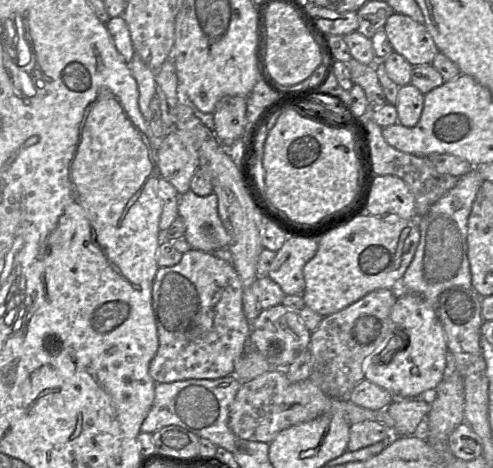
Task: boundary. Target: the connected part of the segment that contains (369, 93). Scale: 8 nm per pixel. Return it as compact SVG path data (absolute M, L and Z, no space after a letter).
M354 58L348 62L348 67L353 83L363 88L371 112L383 107L387 103L387 99L375 67L363 64Z

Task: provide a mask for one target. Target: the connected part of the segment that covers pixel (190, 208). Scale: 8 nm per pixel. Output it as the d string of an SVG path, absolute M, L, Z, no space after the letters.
M191 190L181 194L178 215L184 219L184 238L193 249L214 252L228 247L231 237L219 217L214 192L208 196L198 196Z

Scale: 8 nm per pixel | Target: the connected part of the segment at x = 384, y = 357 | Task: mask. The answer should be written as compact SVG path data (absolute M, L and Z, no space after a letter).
M406 293L396 298L390 319L395 326L395 334L379 355L368 355L364 359L364 378L389 391L396 398L415 398L428 389L435 389L443 381L448 351L436 310L419 295Z

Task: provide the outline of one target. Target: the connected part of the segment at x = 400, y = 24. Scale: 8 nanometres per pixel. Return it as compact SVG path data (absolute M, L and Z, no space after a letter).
M394 13L384 26L394 52L402 55L413 67L432 64L439 52L424 23Z

